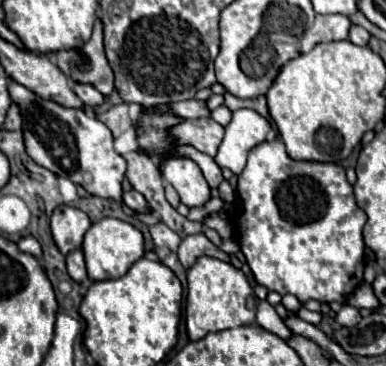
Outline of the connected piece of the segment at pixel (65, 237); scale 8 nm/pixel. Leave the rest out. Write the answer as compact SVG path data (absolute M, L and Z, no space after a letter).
M60 205L58 209L54 209L50 217L52 237L64 255L82 245L82 239L88 227L90 227L88 215L70 205Z

